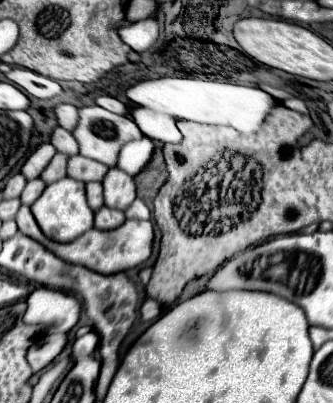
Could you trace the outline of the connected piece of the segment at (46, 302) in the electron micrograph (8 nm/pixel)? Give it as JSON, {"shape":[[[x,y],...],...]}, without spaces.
{"shape":[[[40,287],[30,293],[24,313],[26,325],[42,325],[48,333],[70,331],[80,317],[80,303],[74,295]]]}

